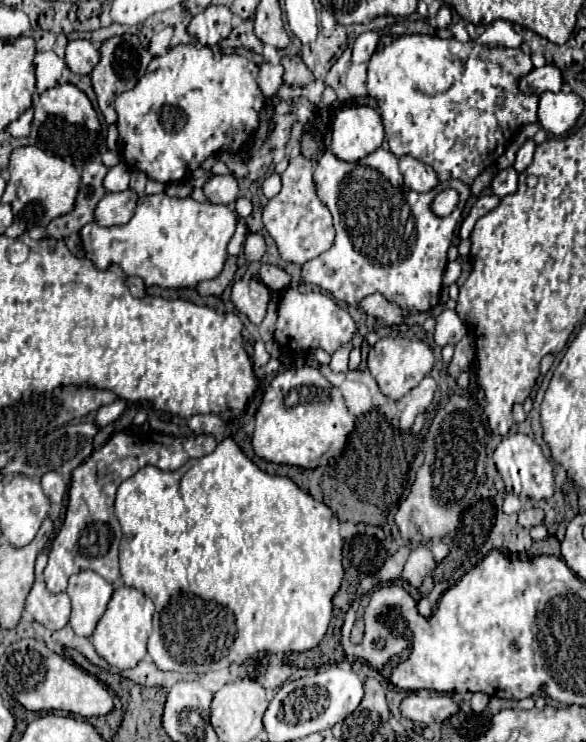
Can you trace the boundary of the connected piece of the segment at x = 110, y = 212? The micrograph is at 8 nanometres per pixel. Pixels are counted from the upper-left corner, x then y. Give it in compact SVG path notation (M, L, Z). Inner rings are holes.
M132 190L126 192L108 192L94 210L94 222L100 226L120 226L130 220L136 208L136 194Z

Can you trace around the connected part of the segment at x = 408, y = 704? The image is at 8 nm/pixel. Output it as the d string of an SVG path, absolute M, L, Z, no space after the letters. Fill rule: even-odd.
M410 694L406 696L398 710L404 718L430 726L432 722L442 722L446 720L446 716L450 716L450 712L454 712L454 708L458 708L458 704L448 696L418 696L418 694Z

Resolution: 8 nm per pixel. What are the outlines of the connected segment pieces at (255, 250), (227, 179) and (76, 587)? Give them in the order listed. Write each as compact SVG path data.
M248 234L246 242L244 242L244 258L248 262L260 262L260 258L266 252L266 242L260 234Z
M232 174L228 176L212 176L204 184L206 200L212 204L232 204L238 198L238 182Z
M84 570L70 578L68 582L68 596L72 600L70 626L78 636L92 636L112 592L114 586L108 584L94 570Z

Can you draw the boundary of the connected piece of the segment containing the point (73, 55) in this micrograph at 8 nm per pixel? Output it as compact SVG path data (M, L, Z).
M72 40L66 48L66 64L74 74L90 74L98 60L100 54L88 40Z

